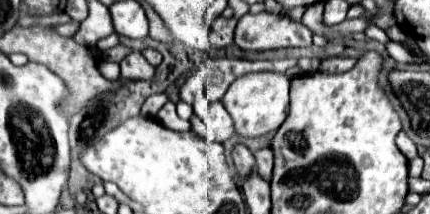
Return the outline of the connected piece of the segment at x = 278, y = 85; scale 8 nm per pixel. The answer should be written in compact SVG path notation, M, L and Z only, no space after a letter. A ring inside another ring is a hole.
M251 73L243 75L227 89L223 97L227 113L235 121L235 131L241 137L259 137L281 127L289 111L289 79L283 73Z

